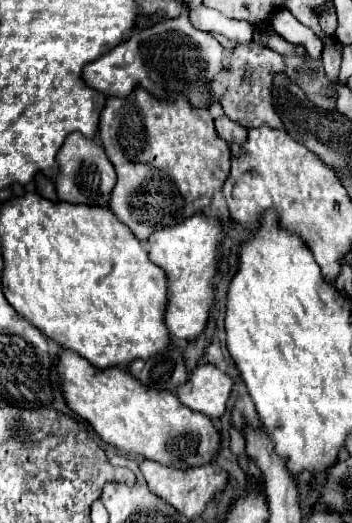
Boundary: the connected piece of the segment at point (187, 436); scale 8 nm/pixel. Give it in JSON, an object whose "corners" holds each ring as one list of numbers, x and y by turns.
{"corners":[[71,350,61,352,57,368,59,368,63,394,69,408,77,412,81,418,85,418,107,444,113,444,115,448,127,454,135,454,135,456,141,456,141,458,147,458,147,460,153,460,177,470,187,470,191,466,205,466,217,458,219,448,221,448,219,432,215,430,215,426,205,414,189,410,185,404,179,402,179,398,173,392,147,388,139,380,135,380,127,368,121,368,121,366,105,368,105,370,95,368,93,364,89,364,85,358,81,358,79,354]]}

